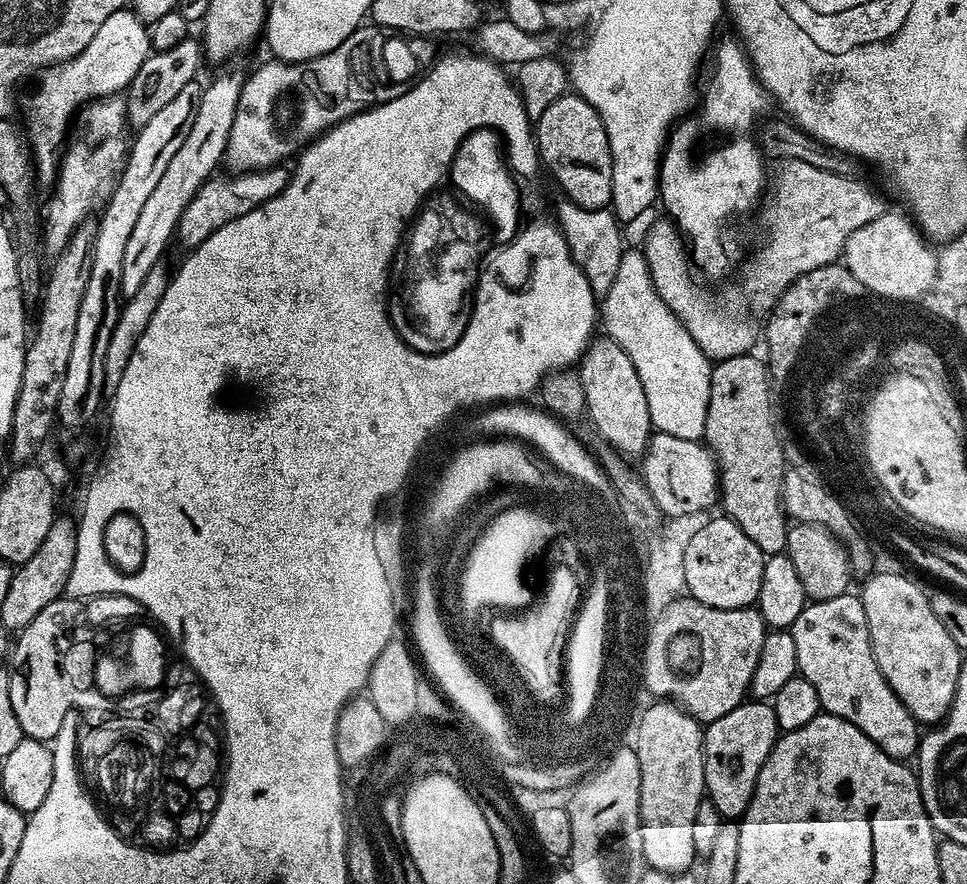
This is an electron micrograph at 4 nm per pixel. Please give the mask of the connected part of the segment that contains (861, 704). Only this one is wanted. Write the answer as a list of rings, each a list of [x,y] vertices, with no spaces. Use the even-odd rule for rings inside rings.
[[[845,594],[830,598],[829,601],[811,601],[804,605],[802,614],[794,618],[790,629],[794,638],[794,647],[798,650],[798,672],[805,676],[818,690],[821,709],[829,716],[837,716],[862,730],[870,742],[878,745],[890,758],[908,762],[915,757],[922,735],[921,725],[902,706],[898,694],[890,690],[882,670],[878,670],[878,662],[874,658],[874,650],[870,642],[870,630],[866,622],[866,610],[862,606],[859,595]]]

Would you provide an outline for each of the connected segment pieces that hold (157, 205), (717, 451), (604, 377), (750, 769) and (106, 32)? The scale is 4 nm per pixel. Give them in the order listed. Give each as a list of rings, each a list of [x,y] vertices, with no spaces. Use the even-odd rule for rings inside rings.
[[[220,72],[208,85],[206,83],[203,85],[200,105],[194,114],[194,126],[190,126],[186,142],[182,142],[178,154],[174,154],[174,158],[166,166],[166,171],[162,173],[158,187],[152,191],[150,198],[142,206],[134,231],[126,241],[126,250],[122,254],[121,297],[127,298],[142,290],[146,274],[150,274],[150,270],[154,270],[154,266],[165,259],[164,251],[177,235],[180,218],[186,206],[190,204],[201,186],[212,179],[219,169],[216,167],[221,167],[226,142],[230,136],[230,126],[234,124],[234,114],[238,110],[238,98],[244,89],[245,79],[245,73]]]
[[[756,354],[735,356],[719,361],[712,370],[710,386],[710,402],[706,410],[706,426],[704,427],[703,443],[708,445],[716,467],[720,473],[718,504],[723,515],[733,520],[762,550],[765,557],[779,556],[787,546],[787,532],[790,524],[786,519],[784,505],[780,503],[782,482],[786,471],[782,436],[776,433],[776,420],[772,417],[772,390],[770,368],[764,360],[760,361]]]
[[[593,339],[578,361],[578,371],[586,394],[587,419],[592,419],[597,434],[604,438],[603,443],[625,458],[643,457],[654,429],[650,406],[646,406],[646,390],[642,390],[638,370],[634,370],[634,362],[630,362],[626,350],[613,340]]]
[[[753,699],[704,728],[704,786],[707,799],[714,802],[720,816],[739,818],[748,809],[758,774],[776,744],[777,735],[771,703]]]
[[[131,10],[110,14],[110,18],[102,22],[98,34],[90,38],[90,46],[86,46],[80,56],[66,64],[43,69],[31,81],[32,89],[24,96],[23,127],[26,129],[26,139],[34,161],[35,179],[41,185],[51,185],[55,181],[58,157],[66,147],[74,117],[85,103],[93,98],[123,93],[132,83],[134,74],[142,70],[142,62],[146,62],[153,51],[149,31],[149,25],[139,20]]]

